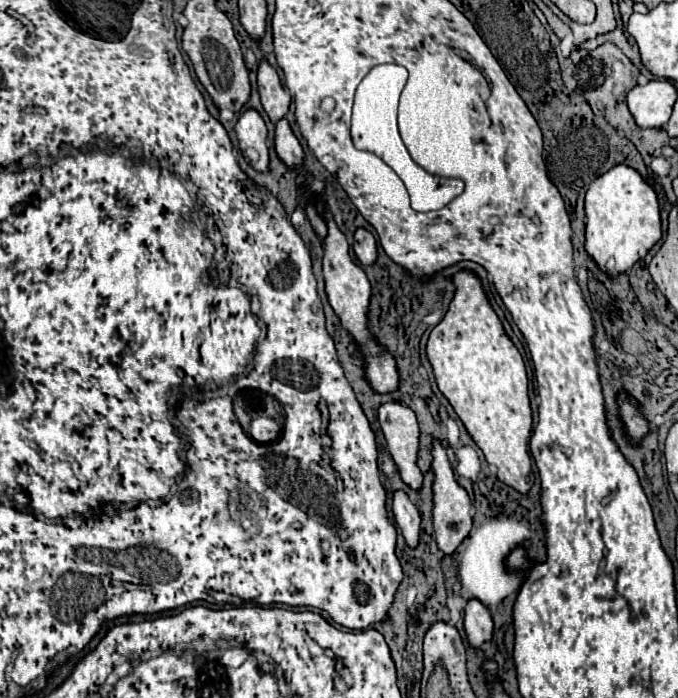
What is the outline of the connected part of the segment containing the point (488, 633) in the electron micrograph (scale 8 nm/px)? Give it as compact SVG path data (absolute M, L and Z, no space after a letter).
M471 599L465 609L465 633L467 641L473 649L481 649L483 643L489 643L493 639L493 619L489 609L477 601Z

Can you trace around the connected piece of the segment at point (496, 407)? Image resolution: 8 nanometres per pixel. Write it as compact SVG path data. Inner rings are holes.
M461 269L451 281L455 285L455 295L445 317L433 327L425 347L437 387L463 421L475 445L483 451L485 461L497 467L497 479L519 493L527 493L535 478L532 457L527 451L533 415L523 357L491 307L481 277L471 269Z

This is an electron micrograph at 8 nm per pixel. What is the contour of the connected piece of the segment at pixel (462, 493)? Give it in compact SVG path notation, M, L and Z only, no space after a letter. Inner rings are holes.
M433 441L433 471L435 471L435 483L433 483L433 527L435 527L435 539L439 545L439 551L443 555L453 555L455 549L461 545L461 541L469 535L471 531L471 501L467 491L455 481L453 477L453 467L447 459L447 451Z

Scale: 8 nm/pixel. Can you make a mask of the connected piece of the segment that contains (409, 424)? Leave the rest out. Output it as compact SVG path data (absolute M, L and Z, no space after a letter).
M385 403L379 407L379 425L401 479L419 491L423 487L423 473L417 465L419 425L415 413L401 403Z

